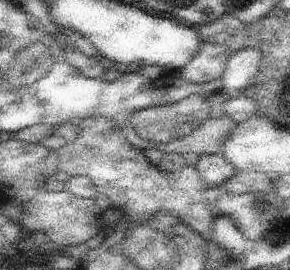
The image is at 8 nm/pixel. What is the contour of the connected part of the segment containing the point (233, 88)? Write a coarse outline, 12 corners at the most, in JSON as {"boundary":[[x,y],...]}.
{"boundary":[[256,48],[231,54],[221,77],[228,98],[252,87],[261,68]]}

